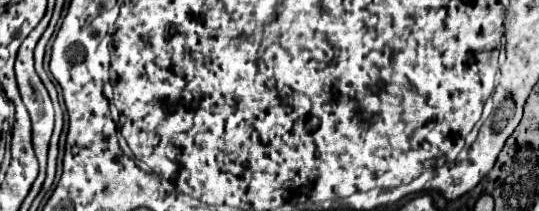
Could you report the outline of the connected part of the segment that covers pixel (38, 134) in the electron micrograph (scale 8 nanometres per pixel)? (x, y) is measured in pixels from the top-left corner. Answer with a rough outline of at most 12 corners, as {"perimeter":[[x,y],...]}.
{"perimeter":[[36,27],[22,43],[16,79],[32,119],[32,141],[40,161],[34,183],[46,177],[48,141],[54,129],[50,95],[34,69]]}

